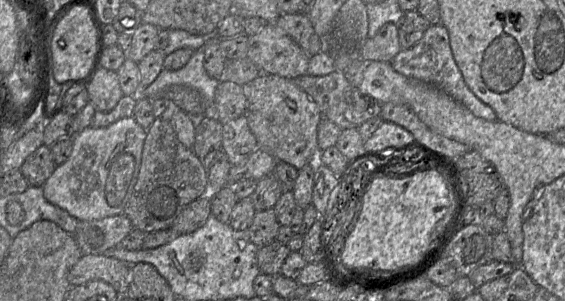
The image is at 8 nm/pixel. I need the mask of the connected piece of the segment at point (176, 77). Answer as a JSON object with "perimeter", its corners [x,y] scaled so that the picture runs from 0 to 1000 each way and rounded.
{"perimeter":[[[359,163],[342,173],[333,206],[313,233],[288,233],[262,286],[250,289],[244,319],[262,329],[287,326],[285,306],[304,282],[324,282],[349,299],[368,349],[375,379],[375,342],[381,299],[388,279],[386,262],[373,256],[365,239],[361,216]]]}

